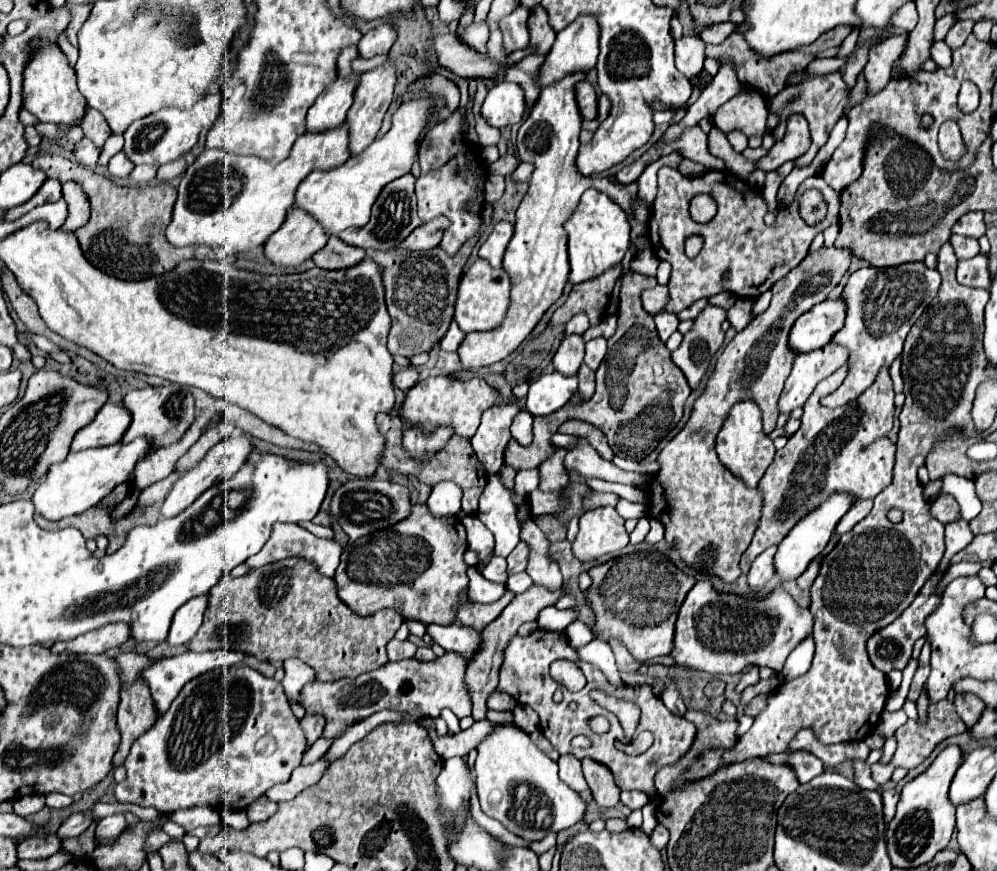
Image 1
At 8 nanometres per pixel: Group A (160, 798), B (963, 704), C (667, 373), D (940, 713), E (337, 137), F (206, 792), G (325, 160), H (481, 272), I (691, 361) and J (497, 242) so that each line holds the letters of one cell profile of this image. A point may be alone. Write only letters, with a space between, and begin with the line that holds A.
A F
B
C
D
E G
H
I
J

